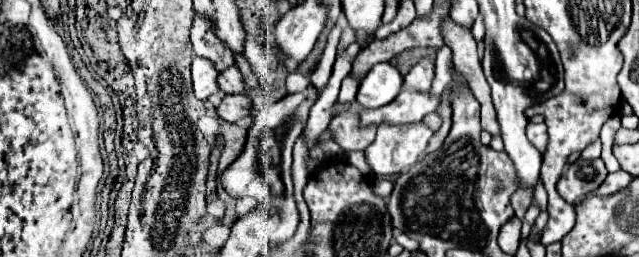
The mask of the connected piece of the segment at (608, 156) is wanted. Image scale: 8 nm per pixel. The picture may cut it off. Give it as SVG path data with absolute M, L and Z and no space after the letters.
M603 142L603 154L601 154L601 158L603 158L603 162L605 162L605 166L607 166L607 170L611 174L621 168L619 162L617 162L617 158L611 154L611 144L607 144L607 142Z

